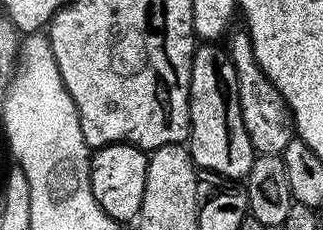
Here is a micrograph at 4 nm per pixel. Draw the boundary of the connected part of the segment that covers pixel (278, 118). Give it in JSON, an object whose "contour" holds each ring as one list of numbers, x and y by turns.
{"contour":[[241,29,241,32,227,43,227,50,235,65,235,73,239,81,239,109,243,113,243,125,247,125,247,137,251,137,254,152,263,155,280,155,295,137,293,114,289,112,289,107,285,104,279,89,275,89,275,85,266,77,263,69,259,69,248,30]]}

